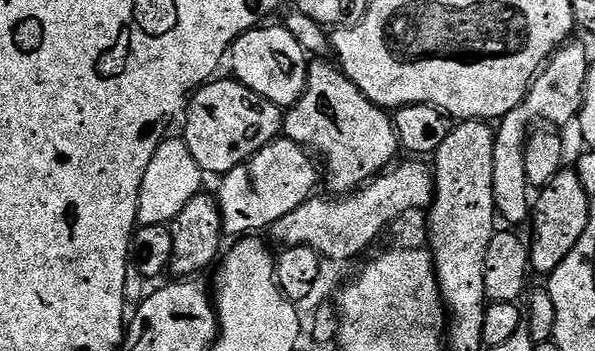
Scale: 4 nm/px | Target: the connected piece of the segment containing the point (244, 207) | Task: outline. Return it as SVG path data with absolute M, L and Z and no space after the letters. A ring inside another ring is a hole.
M279 138L264 146L264 150L252 154L250 160L225 173L221 180L216 195L222 212L223 233L230 238L245 238L261 233L261 228L262 231L269 230L284 218L284 214L292 214L292 210L311 199L315 195L314 187L320 184L320 168L307 149Z

